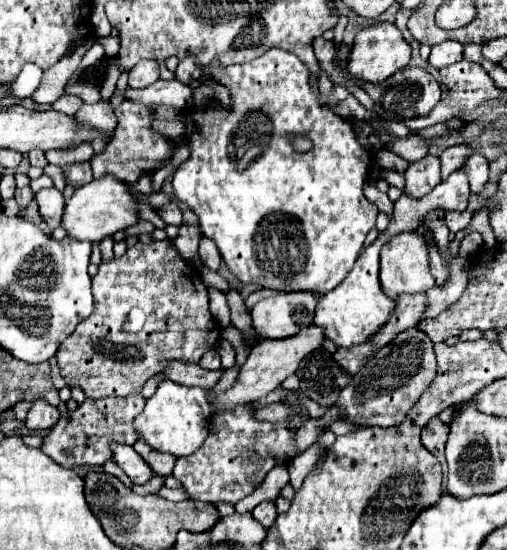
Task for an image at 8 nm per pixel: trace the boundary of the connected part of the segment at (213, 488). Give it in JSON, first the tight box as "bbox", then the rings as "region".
{"bbox":[172,407,300,505],"region":[[[242,407],[242,411],[232,411],[230,415],[212,415],[208,437],[196,453],[176,459],[172,475],[184,485],[190,499],[228,501],[234,505],[258,487],[274,465],[290,461],[296,455],[294,431],[300,427],[300,419],[296,417],[292,429],[288,427],[286,423],[258,423],[250,407]]]}

